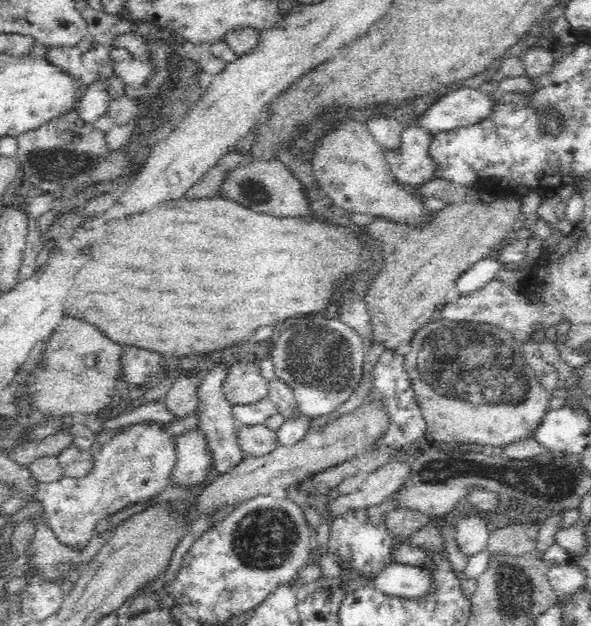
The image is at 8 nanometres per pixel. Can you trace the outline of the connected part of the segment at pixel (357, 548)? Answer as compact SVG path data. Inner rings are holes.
M365 508L349 511L347 514L336 518L330 526L330 539L328 550L334 553L343 562L343 567L351 570L350 579L353 586L372 584L387 566L395 564L393 562L393 546L397 544L411 544L412 536L397 537L393 531L389 531L385 523L386 512L383 512L381 522L373 522L371 516L365 512Z

